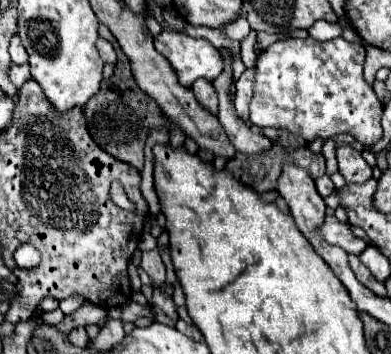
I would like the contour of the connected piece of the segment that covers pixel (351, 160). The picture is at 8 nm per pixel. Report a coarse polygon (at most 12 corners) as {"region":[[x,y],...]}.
{"region":[[349,145],[337,147],[339,173],[347,183],[371,179],[371,167]]}

